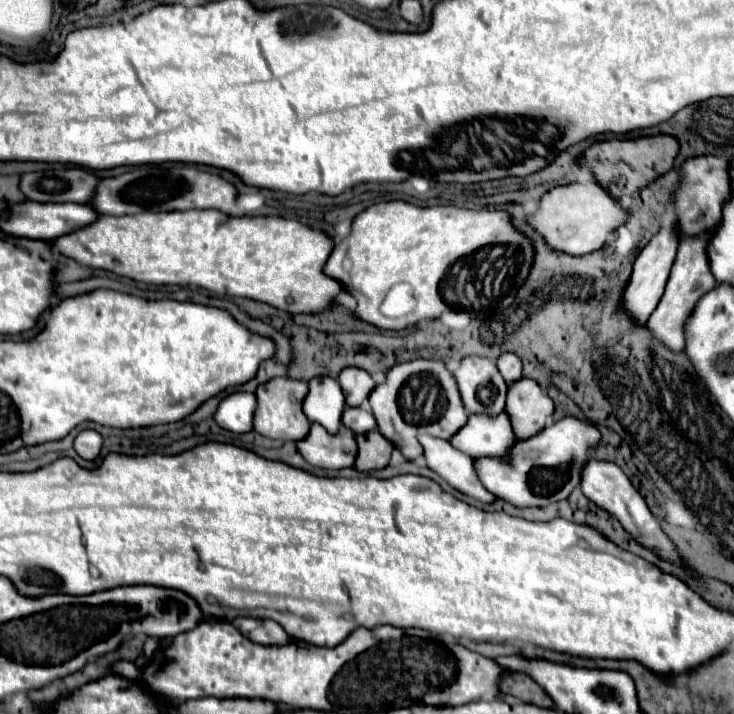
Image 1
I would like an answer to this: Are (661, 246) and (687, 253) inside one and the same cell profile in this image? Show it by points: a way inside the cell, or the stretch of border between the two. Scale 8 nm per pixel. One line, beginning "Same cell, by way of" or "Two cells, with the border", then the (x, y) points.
Two cells, with the border (645, 323), (656, 310), (664, 294), (669, 274), (677, 255), (680, 237)

